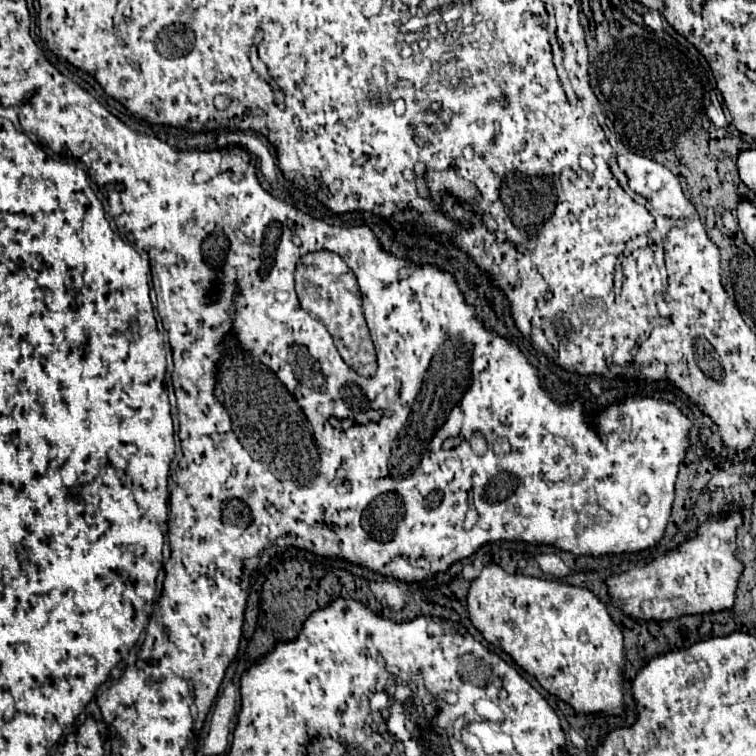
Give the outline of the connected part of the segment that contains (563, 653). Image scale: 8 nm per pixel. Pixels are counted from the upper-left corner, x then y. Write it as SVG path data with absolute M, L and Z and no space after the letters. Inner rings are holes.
M488 563L480 571L478 579L474 579L470 585L468 615L472 625L482 633L488 643L506 651L526 673L536 677L536 681L546 691L570 703L576 711L608 715L622 713L624 651L618 635L618 625L610 623L606 607L602 607L602 603L588 589L576 589L572 585L540 581L524 575L508 575L496 563Z

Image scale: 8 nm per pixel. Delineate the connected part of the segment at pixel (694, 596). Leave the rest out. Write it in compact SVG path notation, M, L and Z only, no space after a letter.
M742 509L726 511L724 519L720 515L708 515L696 529L694 537L686 539L672 551L666 551L644 567L608 577L608 595L624 615L644 621L670 621L682 615L704 615L730 609L736 601L738 581L744 571L742 561L736 557L736 535L740 527Z

